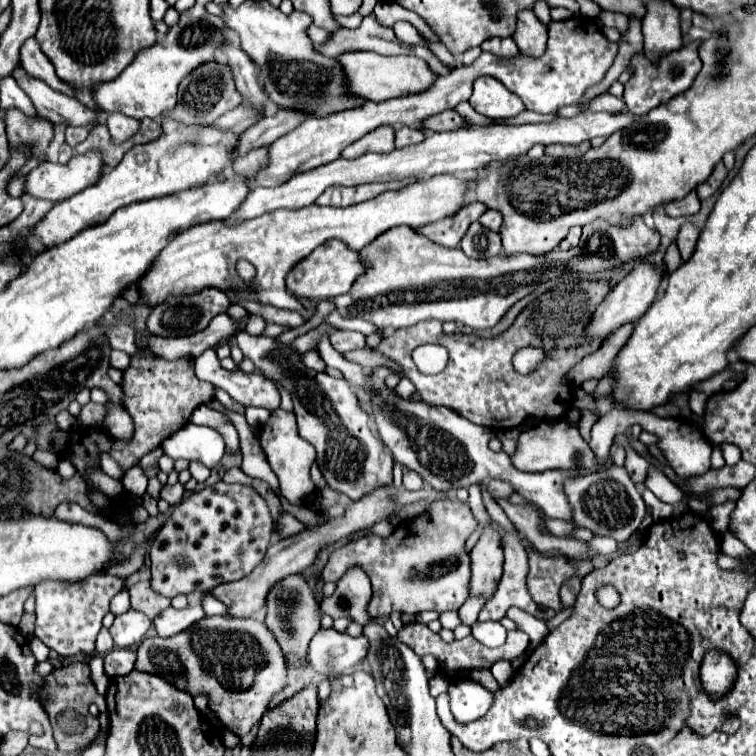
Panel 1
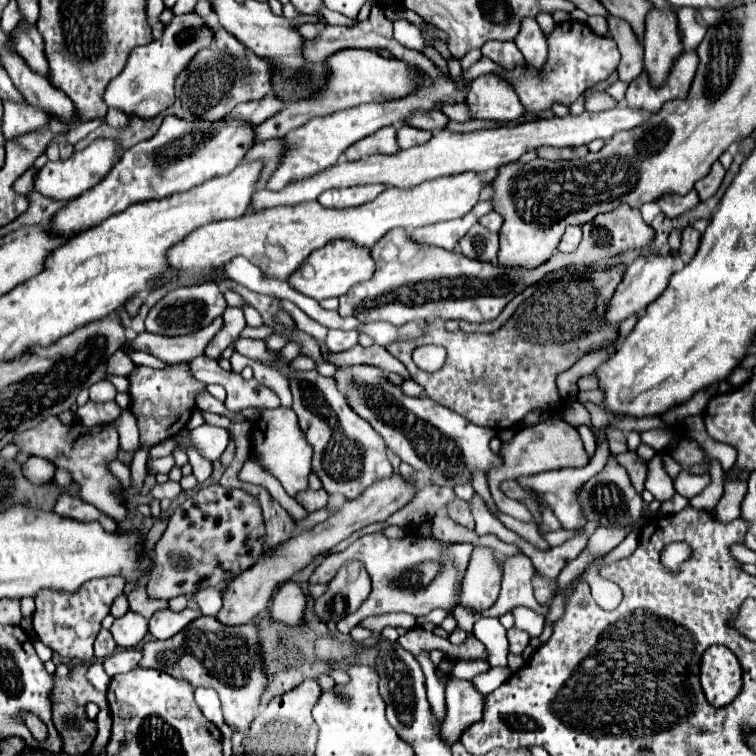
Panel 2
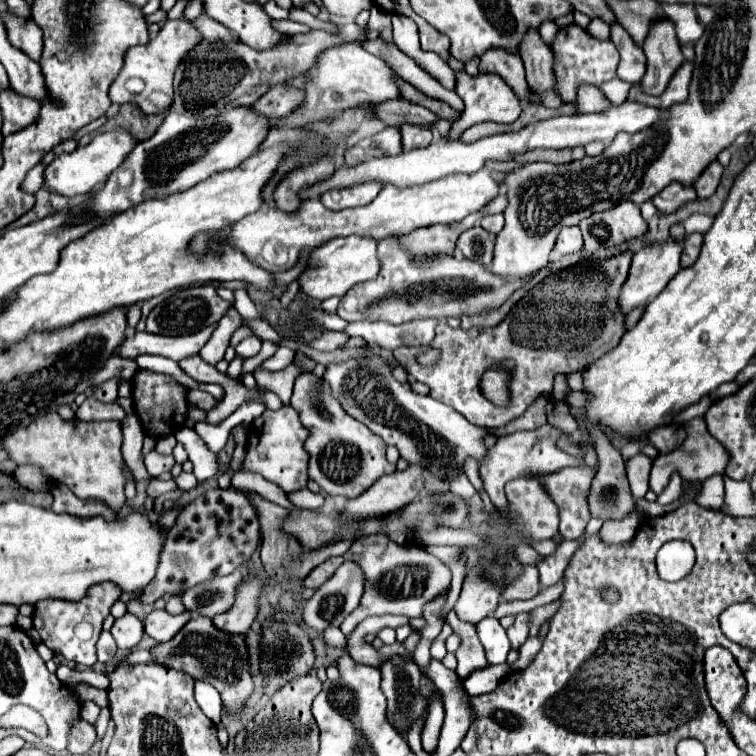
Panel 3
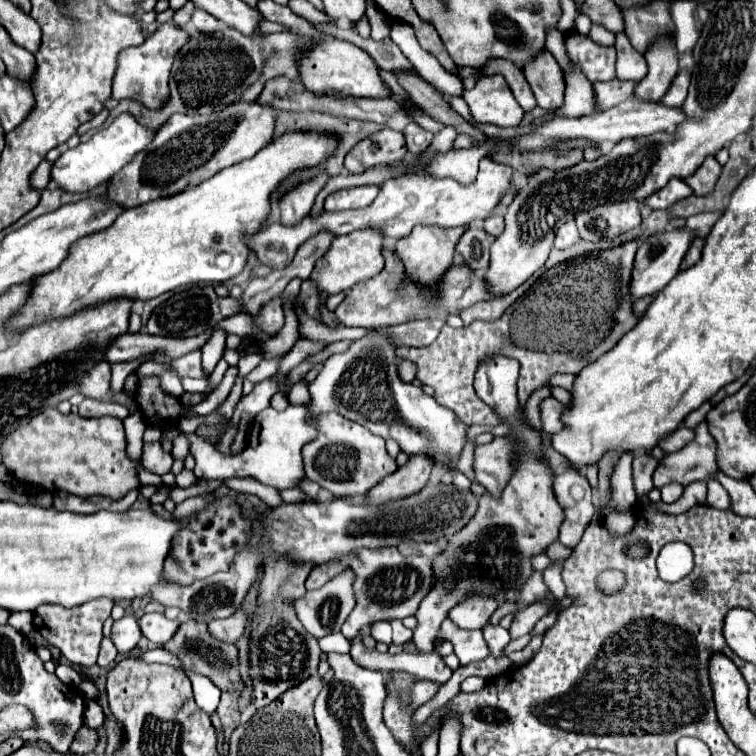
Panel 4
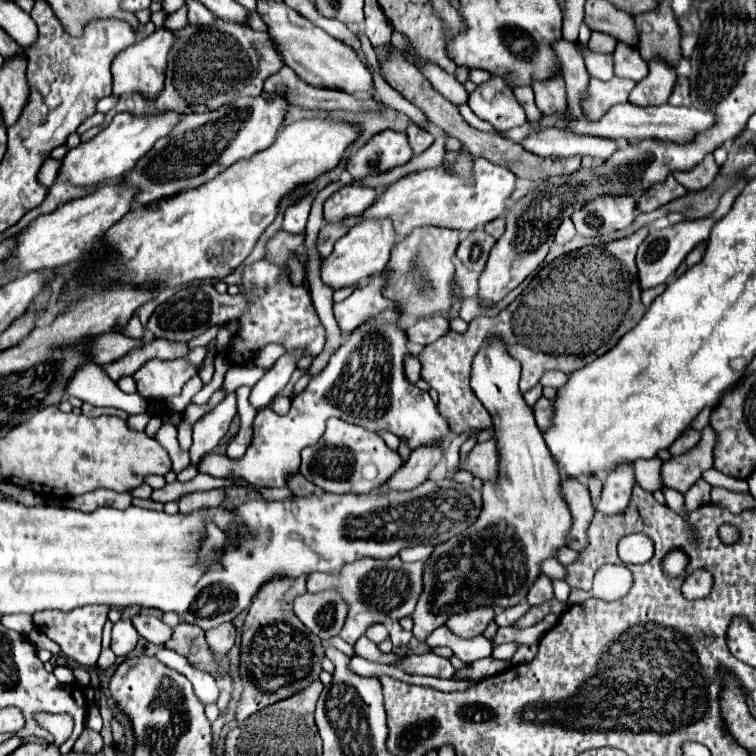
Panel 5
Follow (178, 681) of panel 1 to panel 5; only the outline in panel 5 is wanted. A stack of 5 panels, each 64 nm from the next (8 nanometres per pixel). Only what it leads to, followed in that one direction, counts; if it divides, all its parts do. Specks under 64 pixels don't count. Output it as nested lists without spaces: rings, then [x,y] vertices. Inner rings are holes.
[[[180,622],[174,628],[172,638],[164,646],[178,652],[178,654],[182,654],[184,658],[188,658],[192,662],[194,668],[214,676],[216,680],[228,676],[228,672],[230,672],[228,656],[222,656],[220,660],[216,660],[214,652],[210,650],[210,646],[204,638],[204,630],[196,628],[196,624]]]

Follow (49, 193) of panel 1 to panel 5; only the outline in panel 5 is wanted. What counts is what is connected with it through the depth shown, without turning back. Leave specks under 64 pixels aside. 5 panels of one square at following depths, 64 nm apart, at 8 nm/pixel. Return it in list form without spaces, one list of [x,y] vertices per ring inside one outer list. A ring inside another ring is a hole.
[[[130,112],[116,114],[108,128],[104,128],[100,134],[96,134],[92,140],[82,142],[76,148],[70,148],[68,154],[62,158],[62,166],[58,176],[66,178],[72,186],[96,186],[104,180],[120,178],[122,174],[130,172],[134,164],[154,146],[158,138],[164,138],[170,134],[170,130],[176,126],[180,114],[166,112],[160,116],[144,116],[136,118]]]

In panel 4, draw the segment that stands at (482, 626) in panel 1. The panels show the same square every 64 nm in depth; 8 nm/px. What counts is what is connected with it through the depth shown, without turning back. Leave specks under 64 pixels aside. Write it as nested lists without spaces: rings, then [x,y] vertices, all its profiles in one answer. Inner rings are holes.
[[[488,622],[488,624],[484,624],[482,634],[484,634],[484,640],[486,640],[486,644],[488,644],[490,656],[492,656],[492,658],[502,658],[506,646],[508,646],[508,642],[510,642],[508,630],[502,628],[500,624],[498,624],[498,626],[492,626],[492,624]]]

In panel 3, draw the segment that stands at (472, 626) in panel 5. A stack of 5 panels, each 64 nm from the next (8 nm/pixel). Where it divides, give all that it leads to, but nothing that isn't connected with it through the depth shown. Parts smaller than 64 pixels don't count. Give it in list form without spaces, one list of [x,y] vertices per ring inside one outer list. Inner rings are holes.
[[[472,568],[464,580],[454,610],[462,620],[476,624],[496,610],[498,598],[500,588],[496,588],[492,580],[484,580],[484,572],[480,572],[480,568]]]

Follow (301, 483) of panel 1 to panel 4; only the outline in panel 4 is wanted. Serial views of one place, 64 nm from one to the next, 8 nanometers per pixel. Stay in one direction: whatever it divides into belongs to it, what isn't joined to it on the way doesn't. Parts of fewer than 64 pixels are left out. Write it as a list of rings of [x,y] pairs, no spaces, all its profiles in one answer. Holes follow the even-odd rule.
[[[288,406],[286,410],[278,412],[274,408],[266,408],[260,412],[250,428],[246,448],[240,454],[234,454],[226,460],[212,444],[196,436],[196,432],[180,432],[190,442],[190,454],[196,460],[194,474],[198,480],[214,480],[214,478],[234,478],[234,476],[252,476],[262,484],[274,486],[278,490],[296,488],[300,480],[304,480],[304,462],[302,462],[302,446],[316,438],[316,430],[306,422],[308,410],[304,406]]]

